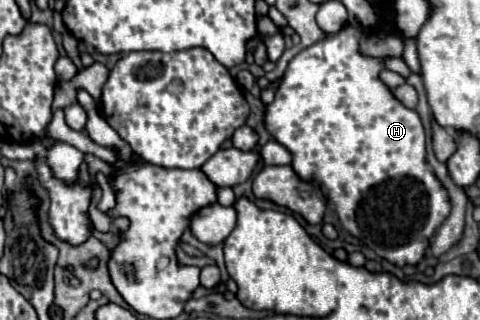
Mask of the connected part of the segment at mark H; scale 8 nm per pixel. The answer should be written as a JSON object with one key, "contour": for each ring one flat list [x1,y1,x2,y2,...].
{"contour":[[347,26,329,38,315,42,295,54,279,82,273,104,267,106,265,124,271,136,283,144,291,156,291,166,303,180,317,180,327,188,335,204,341,226,369,246,379,258,397,266,417,264,425,256,429,240,451,206,445,188,425,162,425,132,415,110,405,108,379,80,383,62,359,52,361,32]]}

